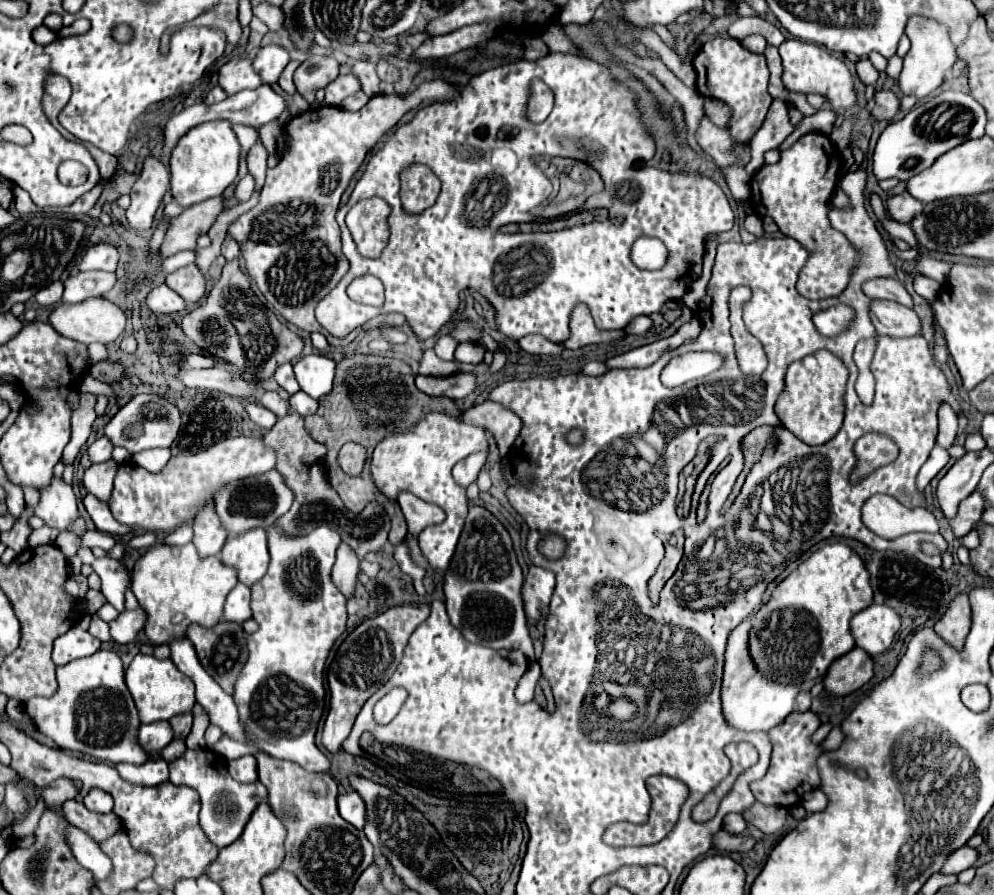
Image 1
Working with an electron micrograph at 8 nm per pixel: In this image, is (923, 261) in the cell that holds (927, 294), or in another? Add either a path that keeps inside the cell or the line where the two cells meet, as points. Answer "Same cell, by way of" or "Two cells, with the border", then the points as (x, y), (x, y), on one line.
Two cells, with the border (917, 275), (922, 275), (926, 278), (931, 278), (932, 280), (935, 280), (939, 285), (941, 285)

